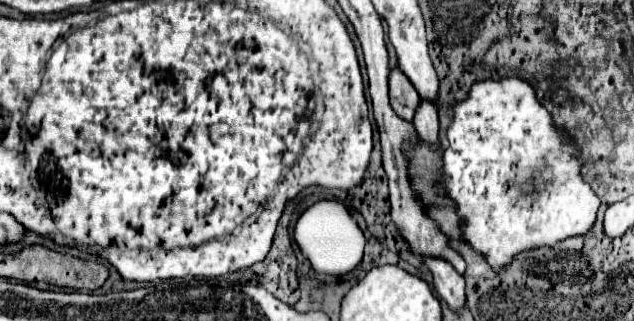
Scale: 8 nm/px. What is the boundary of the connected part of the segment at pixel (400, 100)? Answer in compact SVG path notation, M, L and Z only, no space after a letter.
M398 67L390 69L388 93L390 93L390 105L396 111L396 115L400 115L406 121L412 121L414 107L418 107L420 95L418 91L414 91L414 85Z

